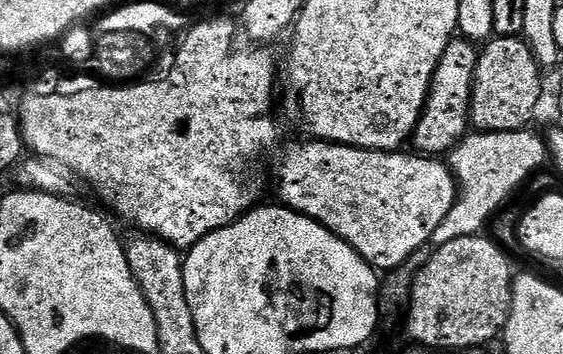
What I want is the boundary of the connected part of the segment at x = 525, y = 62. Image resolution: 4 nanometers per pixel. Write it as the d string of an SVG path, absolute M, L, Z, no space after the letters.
M495 36L482 47L475 64L475 77L471 87L471 113L469 122L476 131L492 134L493 132L509 132L522 130L527 121L535 114L535 105L539 102L539 93L543 86L539 83L541 68L536 64L530 49L522 37L499 38Z

